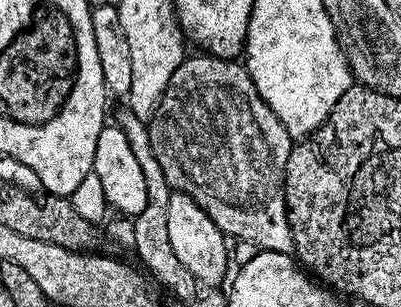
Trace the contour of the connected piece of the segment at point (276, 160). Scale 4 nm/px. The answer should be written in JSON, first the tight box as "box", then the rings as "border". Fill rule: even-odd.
{"box":[148,55,294,254],"border":[[[190,55],[180,63],[175,74],[172,75],[170,85],[163,91],[163,97],[154,109],[153,117],[148,121],[150,142],[156,163],[160,163],[160,171],[164,171],[164,179],[170,184],[171,190],[192,198],[208,215],[208,219],[212,219],[212,223],[216,223],[216,227],[220,227],[222,233],[236,235],[242,243],[253,245],[262,251],[293,254],[294,240],[286,214],[286,164],[292,148],[290,132],[286,130],[284,123],[280,123],[280,119],[274,114],[272,107],[268,107],[268,103],[264,103],[264,99],[260,99],[245,64],[225,57],[198,56],[202,57]]]}

